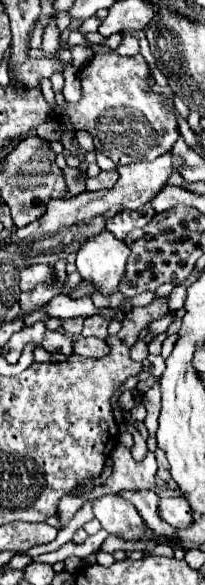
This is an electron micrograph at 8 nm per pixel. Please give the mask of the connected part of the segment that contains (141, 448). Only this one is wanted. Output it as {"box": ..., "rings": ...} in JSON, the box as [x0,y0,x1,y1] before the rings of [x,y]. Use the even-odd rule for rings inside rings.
{"box":[122,421,148,462],"rings":[[[123,421],[122,423],[134,438],[134,446],[131,450],[132,457],[136,462],[141,462],[148,452],[147,443],[134,426],[126,421]]]}

